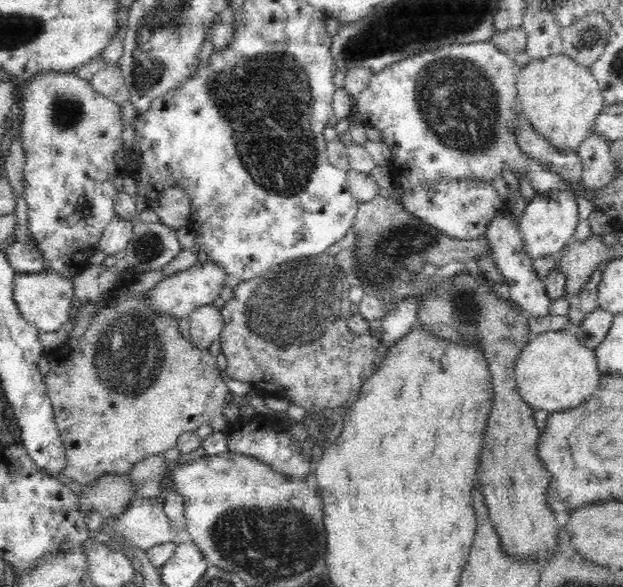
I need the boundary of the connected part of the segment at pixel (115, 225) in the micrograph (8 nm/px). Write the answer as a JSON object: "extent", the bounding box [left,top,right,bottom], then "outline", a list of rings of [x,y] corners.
{"extent":[98,214,139,256],"outline":[[[116,214],[102,232],[101,240],[98,242],[98,250],[106,256],[122,254],[133,236],[132,228],[138,222],[139,217],[135,222],[131,222],[123,220],[122,216]]]}

